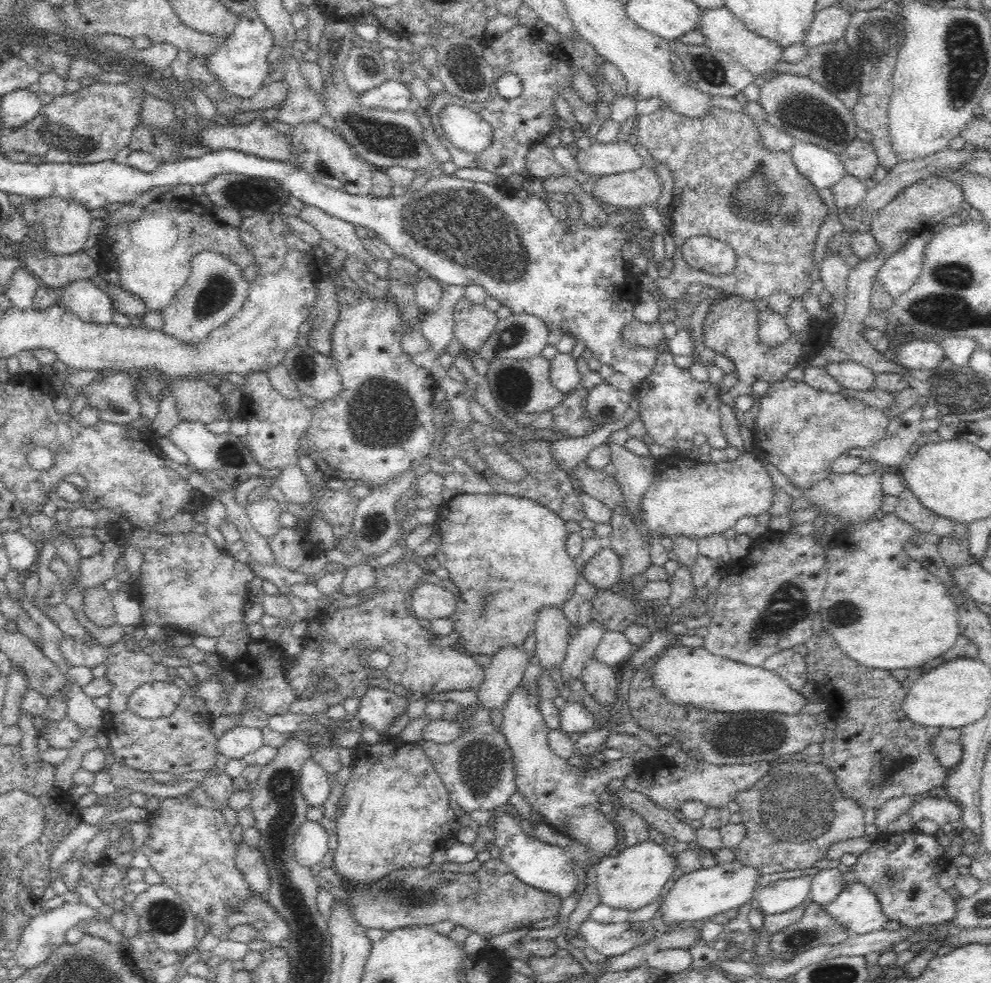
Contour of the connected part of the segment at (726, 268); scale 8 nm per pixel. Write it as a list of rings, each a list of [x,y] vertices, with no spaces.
[[[709,236],[689,238],[681,251],[692,268],[713,276],[728,276],[737,263],[736,253],[730,245]]]

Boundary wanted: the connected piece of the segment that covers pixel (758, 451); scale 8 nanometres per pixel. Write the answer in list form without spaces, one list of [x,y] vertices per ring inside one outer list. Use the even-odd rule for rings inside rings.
[[[786,379],[770,384],[768,391],[761,397],[754,432],[755,449],[753,454],[762,462],[774,467],[787,476],[798,488],[810,488],[812,484],[824,480],[832,473],[834,462],[851,449],[866,449],[880,444],[891,422],[888,414],[866,405],[853,397],[828,392],[820,392],[804,382]]]

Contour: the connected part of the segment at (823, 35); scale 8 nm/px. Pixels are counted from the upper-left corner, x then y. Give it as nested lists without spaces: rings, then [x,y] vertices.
[[[840,3],[825,8],[813,16],[803,45],[809,51],[822,44],[835,42],[845,37],[845,32],[852,22],[852,16],[842,9]]]

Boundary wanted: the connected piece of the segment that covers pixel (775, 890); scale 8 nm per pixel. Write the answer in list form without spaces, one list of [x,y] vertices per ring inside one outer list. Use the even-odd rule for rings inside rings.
[[[813,876],[773,882],[757,894],[759,911],[764,916],[782,914],[812,903],[813,882]]]

